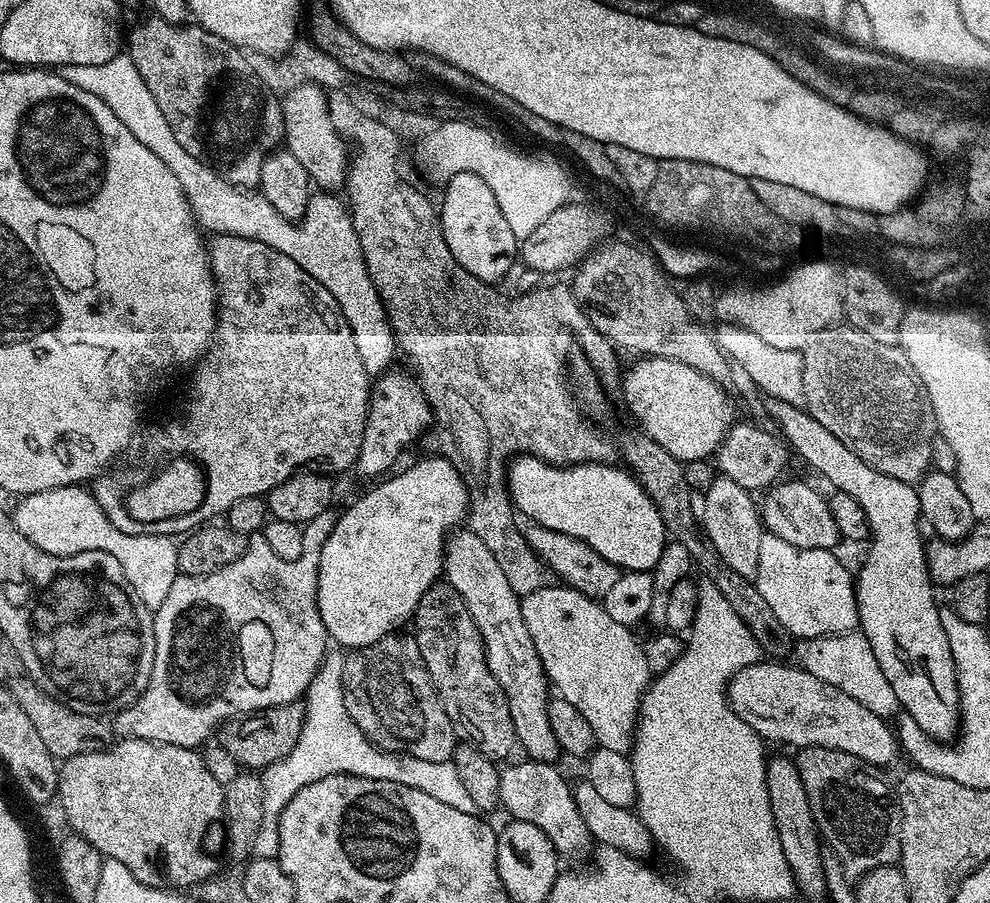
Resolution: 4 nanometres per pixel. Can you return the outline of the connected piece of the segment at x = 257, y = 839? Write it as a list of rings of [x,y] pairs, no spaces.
[[[332,650],[325,655],[320,669],[314,674],[307,692],[302,697],[304,705],[304,721],[302,732],[294,750],[284,760],[274,762],[263,769],[262,782],[262,826],[258,826],[258,834],[254,834],[251,855],[257,860],[275,860],[280,855],[278,850],[278,822],[286,802],[302,790],[302,786],[310,786],[310,782],[318,782],[330,774],[346,774],[374,778],[386,782],[398,782],[402,786],[410,786],[414,790],[422,790],[422,794],[430,794],[437,802],[442,802],[453,810],[462,810],[462,814],[477,814],[478,809],[466,794],[466,786],[462,786],[462,778],[458,778],[458,770],[451,760],[446,762],[426,762],[422,758],[414,758],[385,752],[378,748],[358,730],[354,718],[346,710],[344,691],[342,690],[342,666],[345,653]]]

